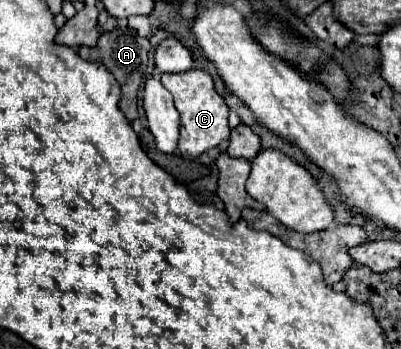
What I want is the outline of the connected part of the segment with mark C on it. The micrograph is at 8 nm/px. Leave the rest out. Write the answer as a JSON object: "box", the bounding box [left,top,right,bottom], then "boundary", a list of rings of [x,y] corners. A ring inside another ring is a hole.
{"box":[161,68,229,158],"boundary":[[[191,68],[181,74],[163,74],[161,84],[173,94],[175,108],[181,114],[181,138],[179,138],[179,152],[185,158],[201,156],[203,152],[219,146],[223,140],[229,138],[229,126],[227,126],[227,104],[225,100],[215,92],[213,78],[199,68]]]}

